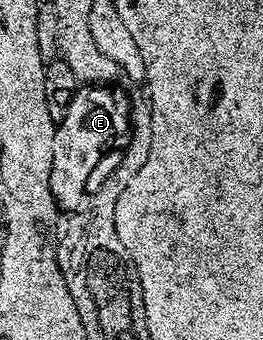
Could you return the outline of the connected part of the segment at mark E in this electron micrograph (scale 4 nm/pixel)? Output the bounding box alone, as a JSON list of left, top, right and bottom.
[50,83,130,215]

